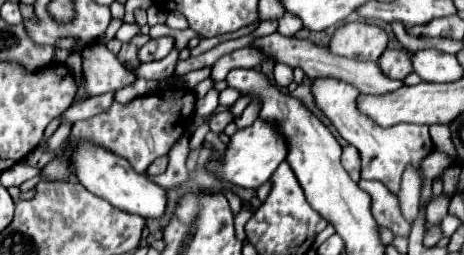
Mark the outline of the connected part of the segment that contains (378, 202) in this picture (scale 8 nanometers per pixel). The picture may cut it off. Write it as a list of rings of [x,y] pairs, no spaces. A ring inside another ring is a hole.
[[[360,181],[358,183],[372,197],[372,215],[380,227],[390,229],[394,235],[410,235],[410,223],[402,217],[398,199],[380,181]]]

